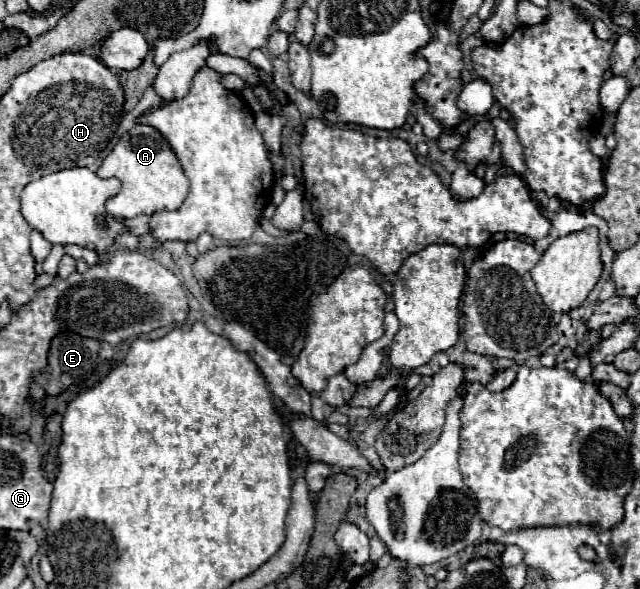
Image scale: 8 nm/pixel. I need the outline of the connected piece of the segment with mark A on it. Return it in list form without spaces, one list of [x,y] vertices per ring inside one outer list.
[[[135,124],[97,170],[101,178],[119,178],[123,190],[107,202],[107,212],[115,218],[133,218],[139,214],[155,214],[161,210],[179,210],[189,192],[189,180],[167,140],[149,124]]]

